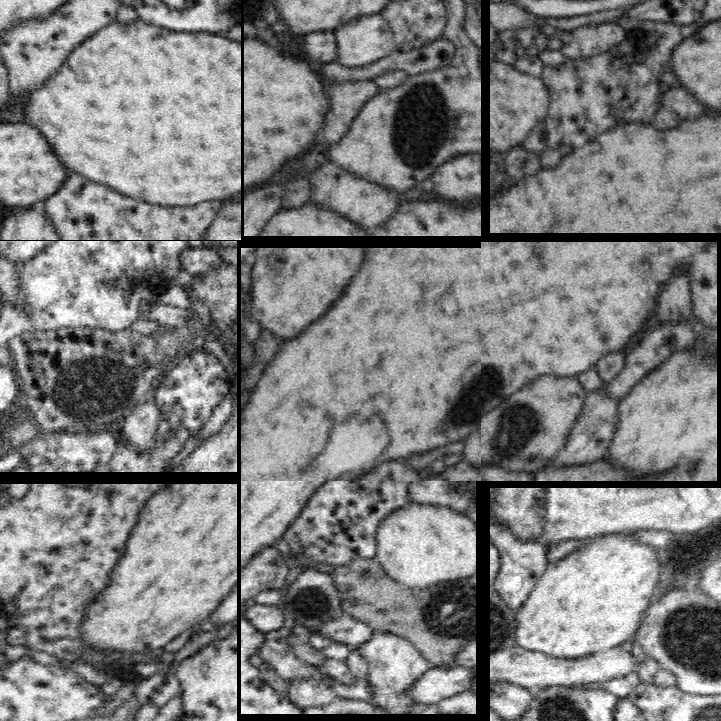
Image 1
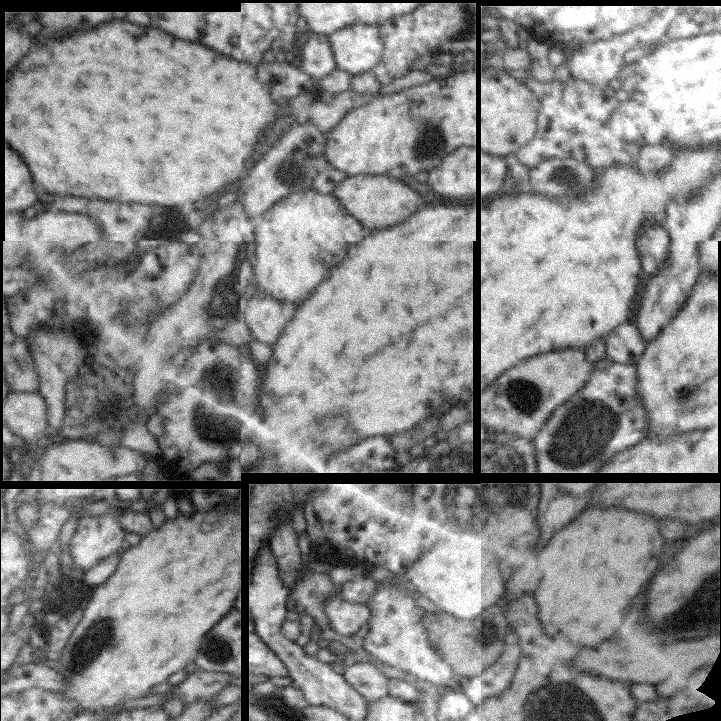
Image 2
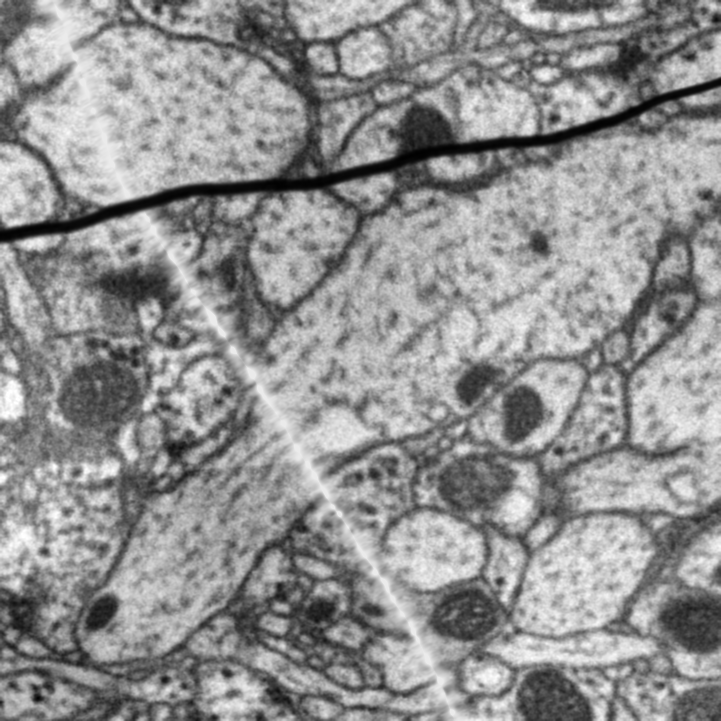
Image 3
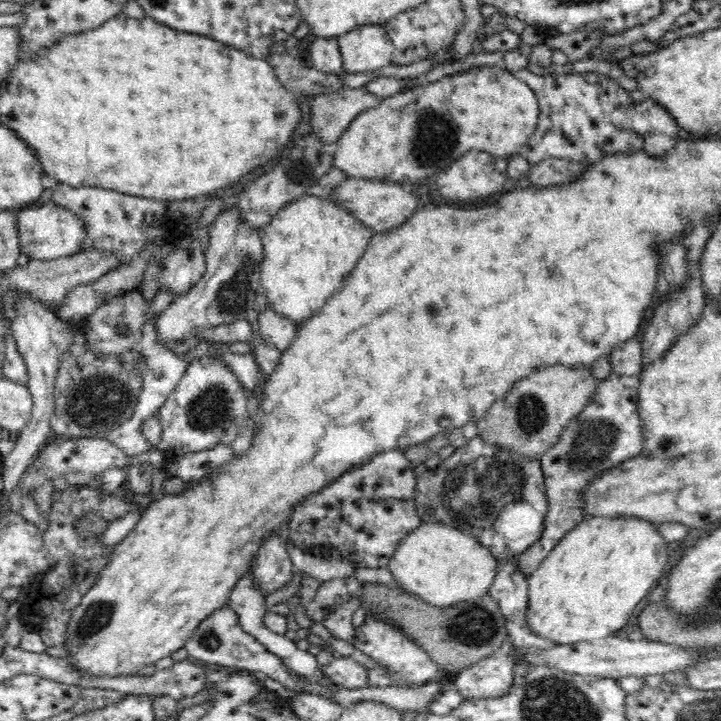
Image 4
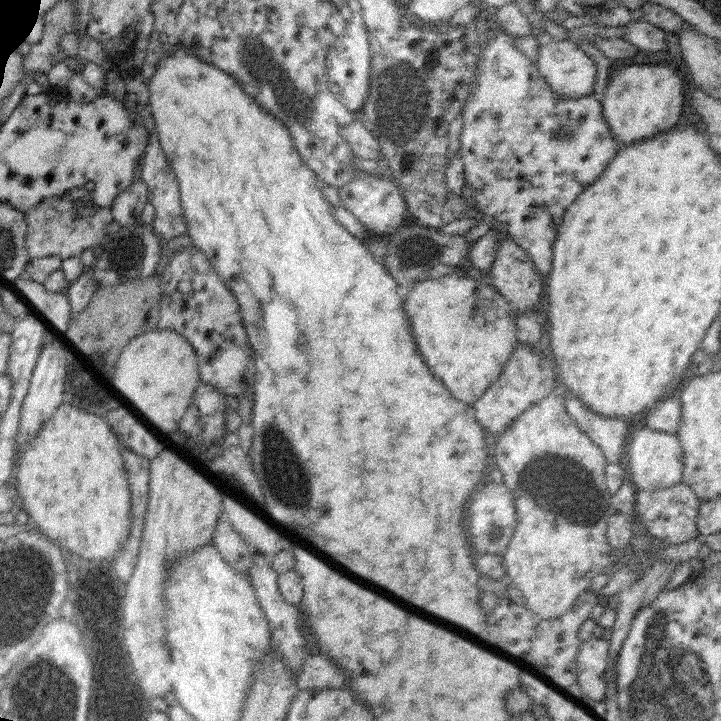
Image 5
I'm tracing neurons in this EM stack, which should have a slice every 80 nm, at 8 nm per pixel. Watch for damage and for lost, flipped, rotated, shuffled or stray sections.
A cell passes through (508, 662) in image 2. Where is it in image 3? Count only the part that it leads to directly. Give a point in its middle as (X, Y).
(480, 674)

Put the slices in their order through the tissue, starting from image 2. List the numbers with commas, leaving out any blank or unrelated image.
2, 4, 3, 1, 5

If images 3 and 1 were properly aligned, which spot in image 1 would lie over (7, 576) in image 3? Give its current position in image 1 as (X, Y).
(2, 578)

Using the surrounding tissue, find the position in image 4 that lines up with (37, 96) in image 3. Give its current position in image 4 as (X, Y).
(32, 81)

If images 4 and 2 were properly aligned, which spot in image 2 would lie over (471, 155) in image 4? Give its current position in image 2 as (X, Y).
(460, 154)

